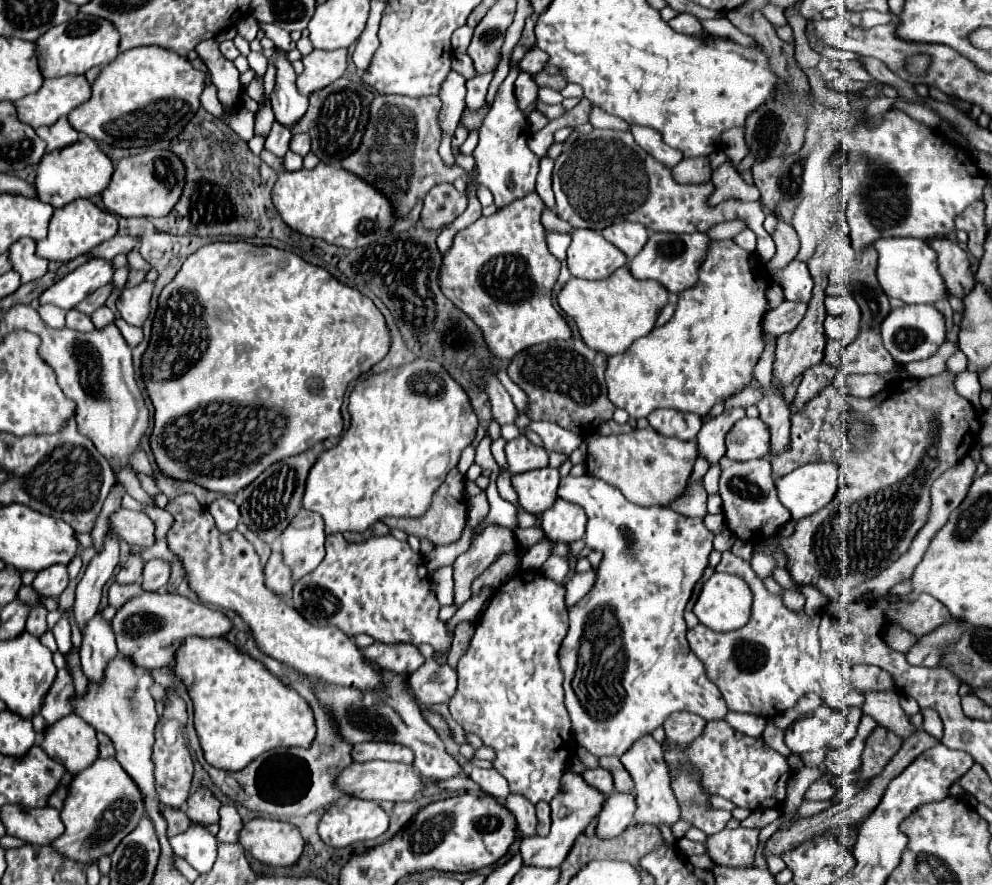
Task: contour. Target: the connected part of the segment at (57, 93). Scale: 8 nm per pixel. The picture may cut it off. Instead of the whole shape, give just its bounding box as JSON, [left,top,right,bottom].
[14,76,90,128]

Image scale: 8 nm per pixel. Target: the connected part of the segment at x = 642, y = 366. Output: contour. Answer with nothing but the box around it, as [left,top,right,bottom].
[604,240,770,418]

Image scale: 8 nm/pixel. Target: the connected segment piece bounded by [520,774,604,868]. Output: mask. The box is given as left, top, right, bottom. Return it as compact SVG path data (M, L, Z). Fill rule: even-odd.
M564 774L560 778L560 792L552 798L550 808L552 808L552 828L550 834L542 837L539 835L533 837L522 836L522 846L520 846L520 856L522 856L522 864L524 866L540 866L540 868L558 868L566 854L570 852L570 846L576 838L576 834L582 834L586 830L586 826L590 824L590 820L594 816L598 816L604 796L594 790L592 786L588 786L584 782L582 776L578 774Z

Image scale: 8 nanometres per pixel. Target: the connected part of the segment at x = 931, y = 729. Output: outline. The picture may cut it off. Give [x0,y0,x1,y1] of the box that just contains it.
[922,708,944,740]

